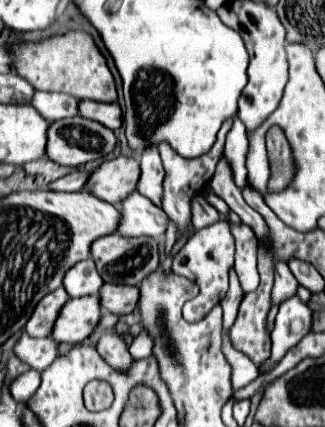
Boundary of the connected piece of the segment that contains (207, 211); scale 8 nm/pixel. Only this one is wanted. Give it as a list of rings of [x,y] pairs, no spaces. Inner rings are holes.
[[[207,190],[199,192],[199,196],[195,196],[195,200],[191,202],[191,214],[193,214],[195,230],[211,226],[213,222],[219,220],[219,212],[207,202]]]

